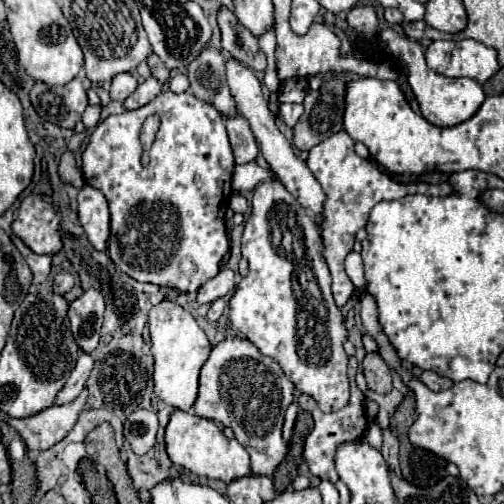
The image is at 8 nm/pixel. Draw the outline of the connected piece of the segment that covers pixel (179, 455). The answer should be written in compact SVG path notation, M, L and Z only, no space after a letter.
M178 409L172 413L166 427L166 451L174 465L182 465L198 477L230 483L250 473L250 455L236 439L226 439L210 419L202 419Z

